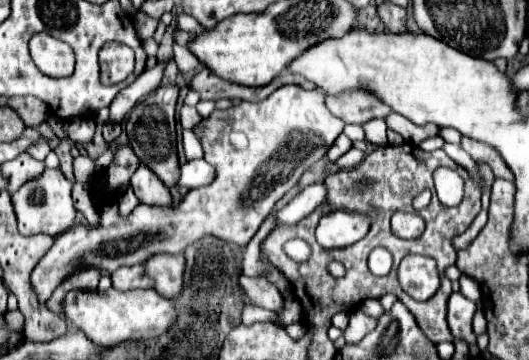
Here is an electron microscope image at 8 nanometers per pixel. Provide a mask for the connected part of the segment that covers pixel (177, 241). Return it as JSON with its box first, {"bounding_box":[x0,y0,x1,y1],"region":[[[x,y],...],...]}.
{"bounding_box":[31,84,345,302],"region":[[[287,84],[277,88],[269,98],[261,102],[239,102],[237,106],[229,110],[215,110],[207,120],[197,124],[193,132],[201,138],[205,160],[215,166],[217,176],[213,184],[189,190],[185,198],[179,202],[179,206],[147,206],[139,204],[133,208],[129,216],[121,216],[119,208],[115,202],[107,202],[101,208],[101,220],[97,226],[91,224],[75,224],[63,234],[55,238],[55,244],[49,248],[49,252],[37,262],[33,274],[31,274],[31,284],[33,290],[37,292],[41,302],[47,302],[57,286],[65,282],[65,278],[73,276],[79,270],[85,268],[97,268],[105,272],[113,272],[119,266],[133,266],[133,264],[143,264],[155,254],[183,254],[187,246],[193,242],[205,238],[205,236],[215,236],[221,238],[229,244],[235,246],[247,246],[249,240],[255,236],[267,214],[273,210],[277,200],[285,196],[287,190],[291,190],[305,168],[321,160],[335,138],[343,132],[345,122],[339,120],[337,116],[329,114],[329,110],[323,104],[325,94],[319,90],[303,90],[297,84]]]}

